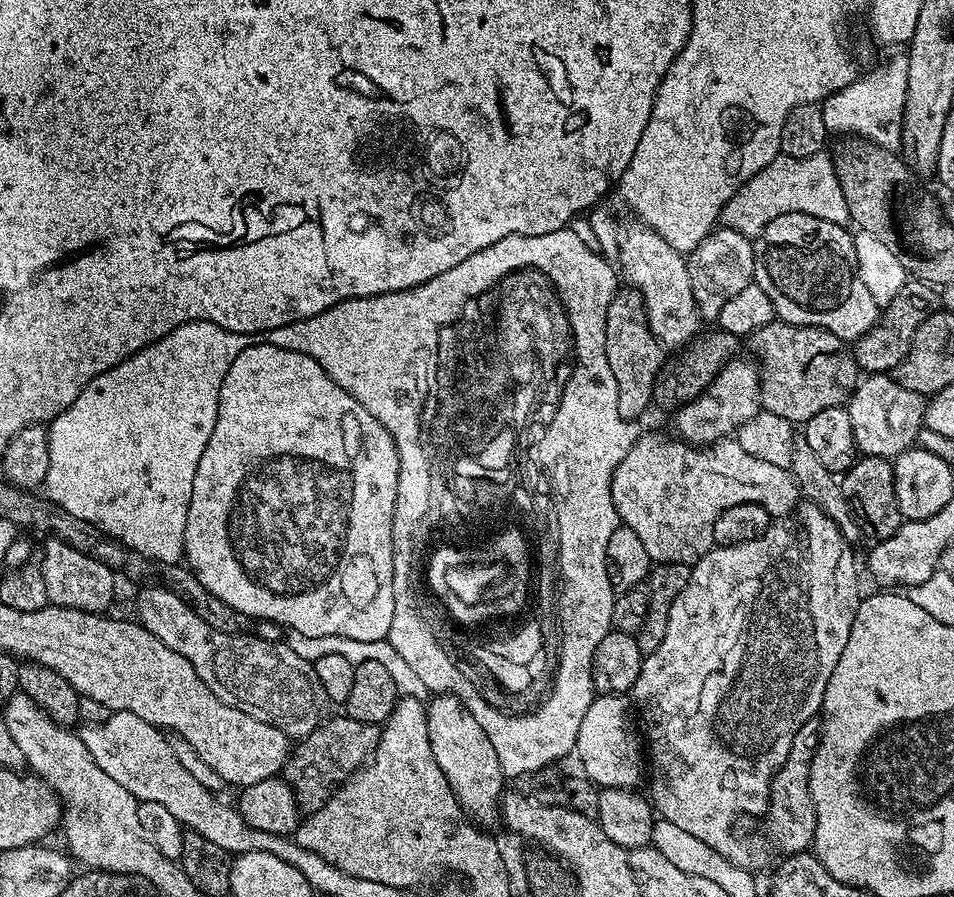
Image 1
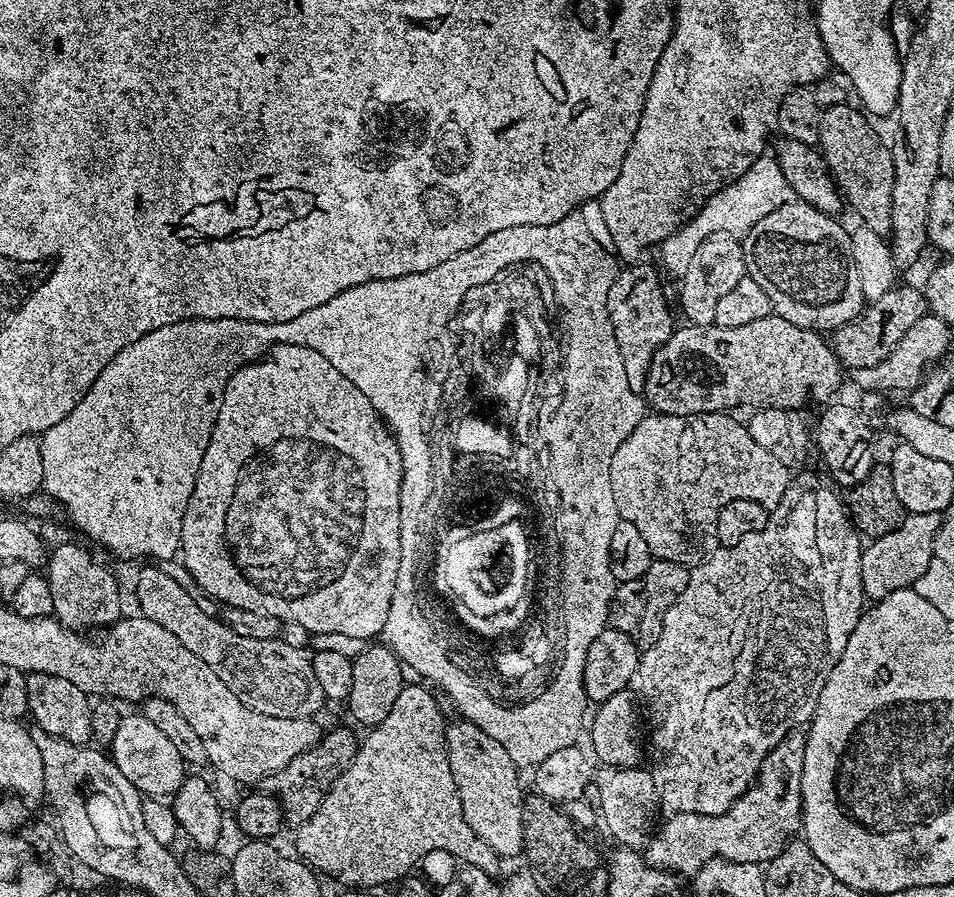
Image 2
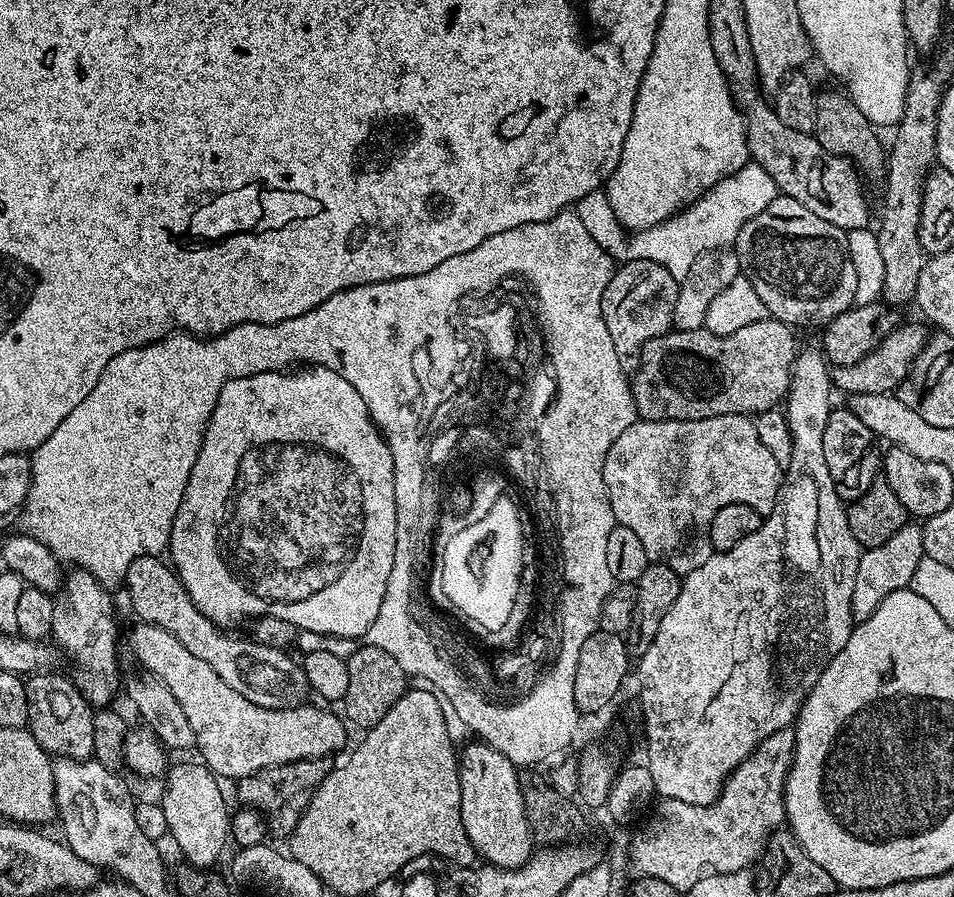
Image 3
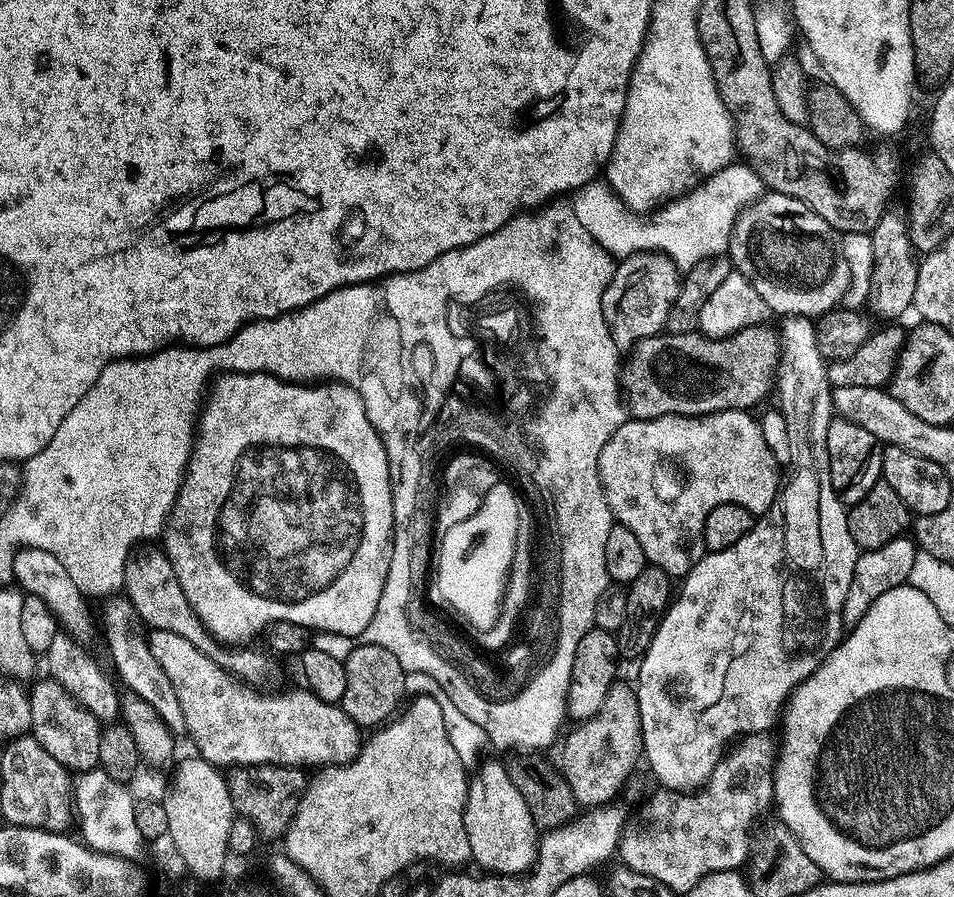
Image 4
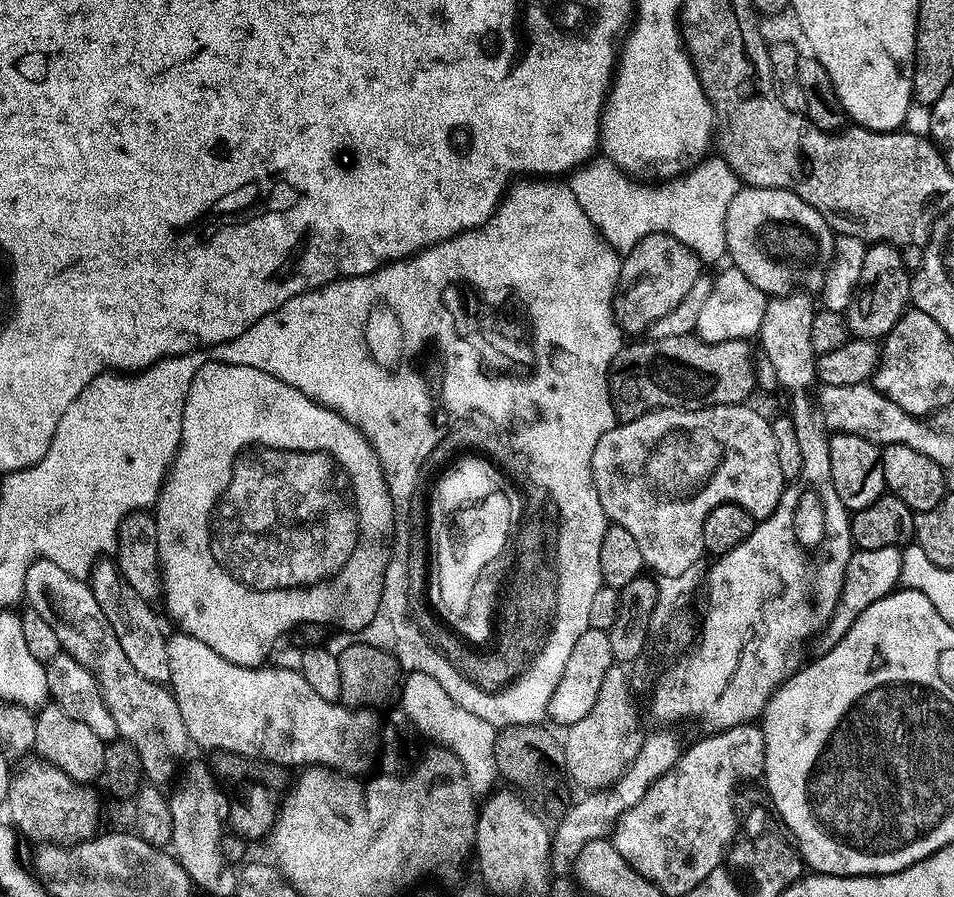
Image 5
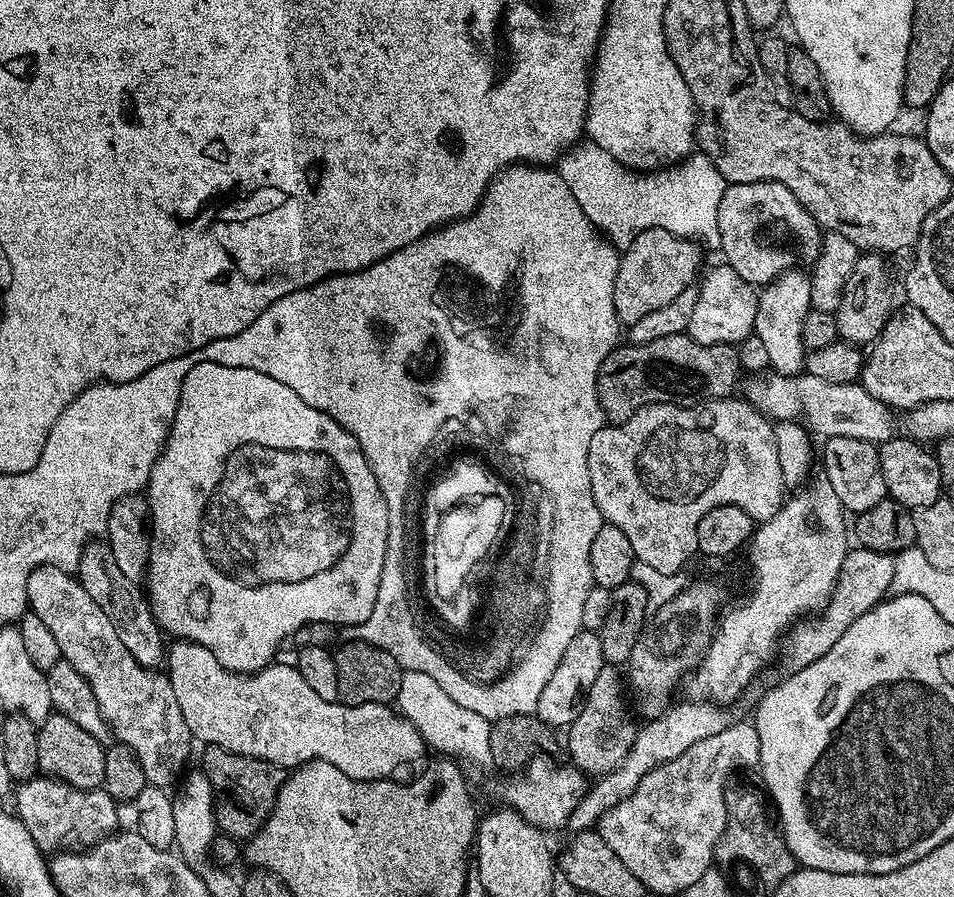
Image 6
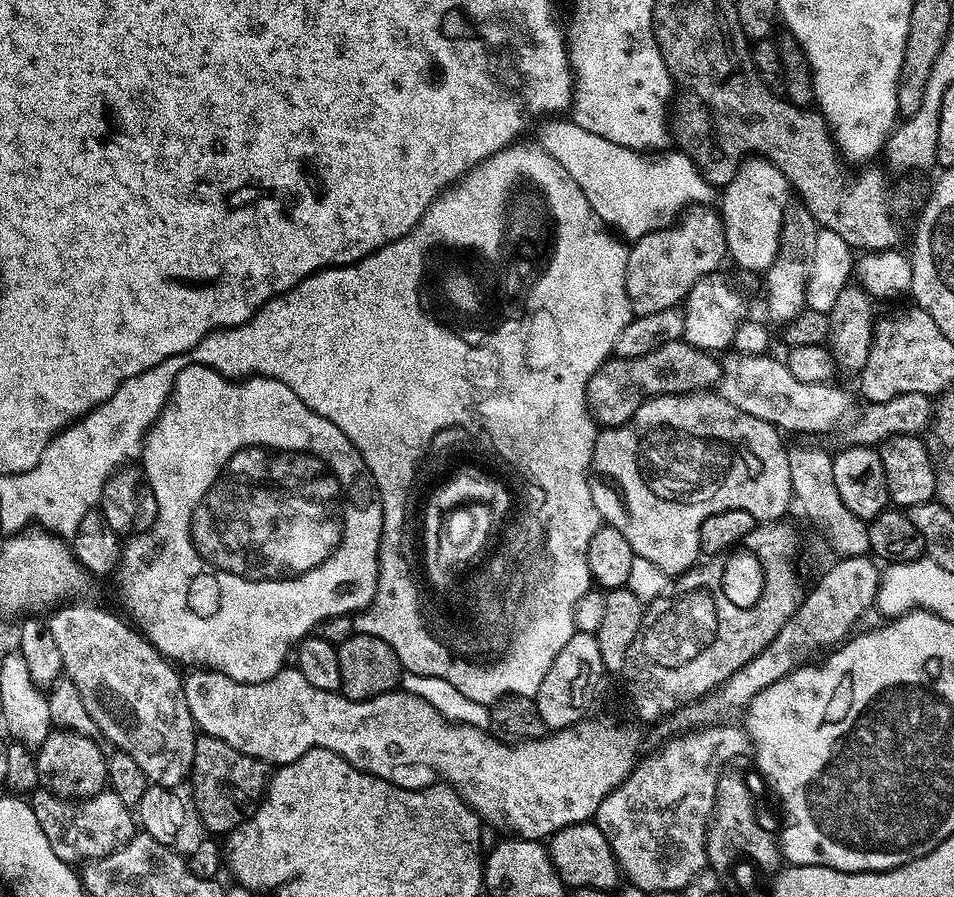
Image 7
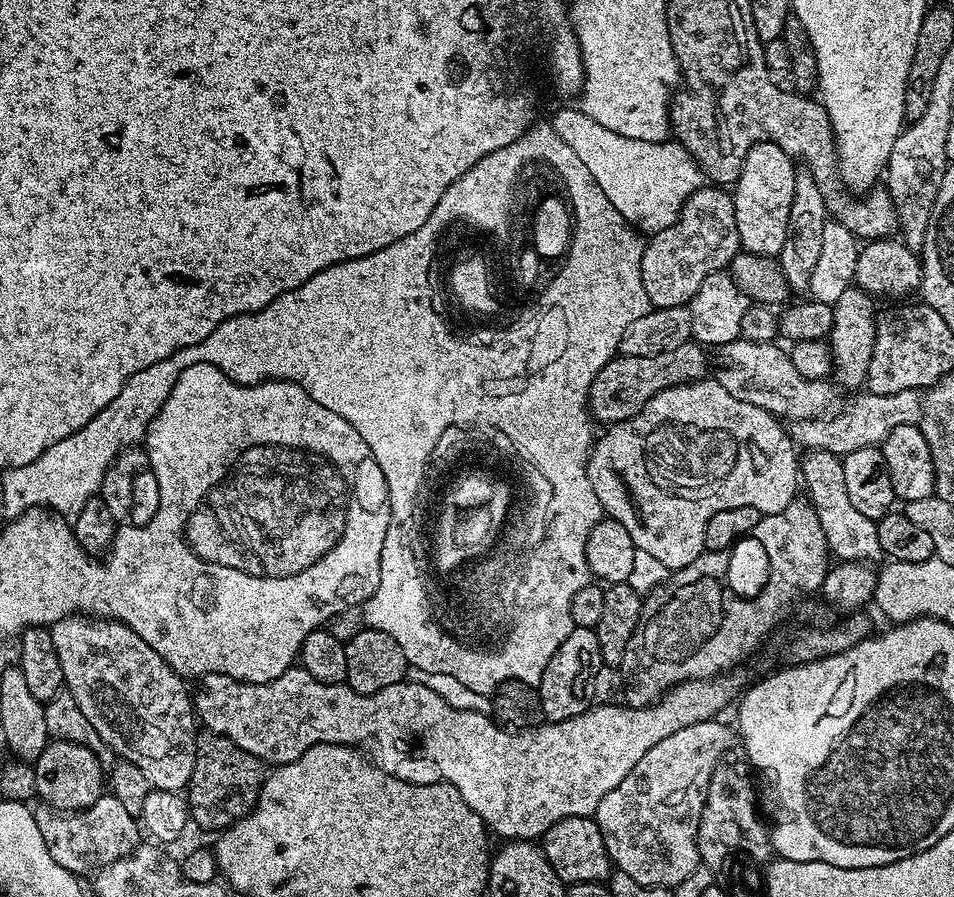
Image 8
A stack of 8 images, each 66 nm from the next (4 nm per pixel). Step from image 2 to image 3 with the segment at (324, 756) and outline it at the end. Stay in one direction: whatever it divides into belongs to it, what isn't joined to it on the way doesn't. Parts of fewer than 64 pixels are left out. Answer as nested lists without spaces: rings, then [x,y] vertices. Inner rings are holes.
[[[328,758],[319,760],[295,760],[289,764],[273,764],[270,768],[260,768],[249,776],[241,776],[235,781],[236,796],[239,803],[252,808],[264,817],[269,833],[274,837],[291,837],[292,831],[298,826],[302,814],[312,801],[318,786],[332,771],[333,761]]]

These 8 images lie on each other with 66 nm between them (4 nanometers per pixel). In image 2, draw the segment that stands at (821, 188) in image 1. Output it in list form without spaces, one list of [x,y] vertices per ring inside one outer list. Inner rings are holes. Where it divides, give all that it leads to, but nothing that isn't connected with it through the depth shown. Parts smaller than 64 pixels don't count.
[[[762,155],[750,166],[750,170],[746,170],[746,174],[731,180],[715,192],[687,224],[658,245],[660,260],[673,278],[684,276],[690,266],[690,258],[694,258],[698,246],[702,246],[706,238],[712,234],[730,234],[743,238],[751,228],[758,226],[758,222],[762,222],[762,218],[766,218],[766,214],[774,214],[774,210],[793,203],[793,200],[792,187],[786,182],[775,155]]]

